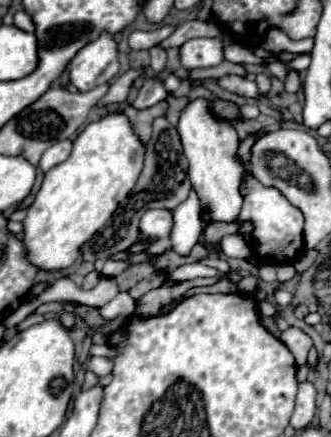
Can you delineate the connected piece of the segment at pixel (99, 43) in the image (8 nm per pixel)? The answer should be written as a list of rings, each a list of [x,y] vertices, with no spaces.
[[[101,32],[99,38],[85,44],[71,60],[71,84],[81,90],[93,90],[99,84],[107,84],[119,70],[117,42],[111,34]]]

